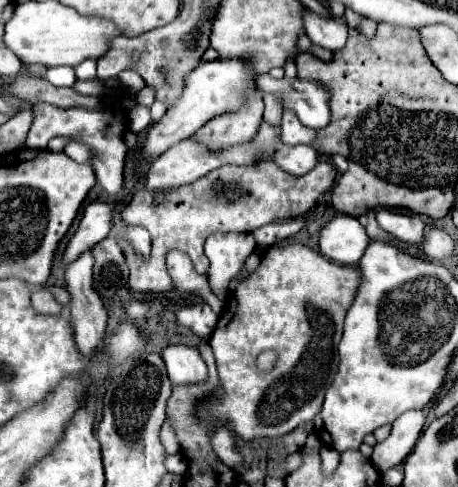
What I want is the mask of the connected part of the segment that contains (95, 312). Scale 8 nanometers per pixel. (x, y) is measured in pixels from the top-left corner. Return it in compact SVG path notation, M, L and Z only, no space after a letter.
M88 249L66 269L66 291L70 293L72 325L76 329L74 341L78 343L78 351L86 359L90 359L98 351L98 347L104 339L104 331L106 331L106 309L104 309L100 297L94 295L94 289L92 289L92 265L94 265L94 257L92 257L92 251Z

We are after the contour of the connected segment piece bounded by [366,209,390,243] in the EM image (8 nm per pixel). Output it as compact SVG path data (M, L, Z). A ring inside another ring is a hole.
M368 209L366 215L368 215L368 225L366 225L368 237L372 237L372 239L376 237L376 239L382 239L382 241L388 241L390 243L390 235L386 231L382 231L380 225L376 223L376 219L374 219L374 209Z

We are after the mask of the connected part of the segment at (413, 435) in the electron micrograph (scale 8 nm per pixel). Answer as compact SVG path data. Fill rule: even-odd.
M406 411L394 423L386 441L376 443L372 461L380 471L398 467L416 445L424 427L422 411Z

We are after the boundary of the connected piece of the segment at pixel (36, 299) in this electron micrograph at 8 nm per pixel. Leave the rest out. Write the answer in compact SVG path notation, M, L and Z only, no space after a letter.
M44 289L32 293L32 307L44 315L58 315L62 311L62 305L58 305L58 301L54 301L54 297Z

